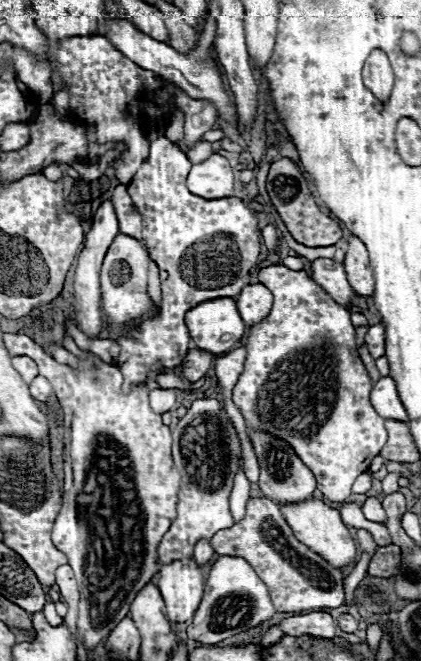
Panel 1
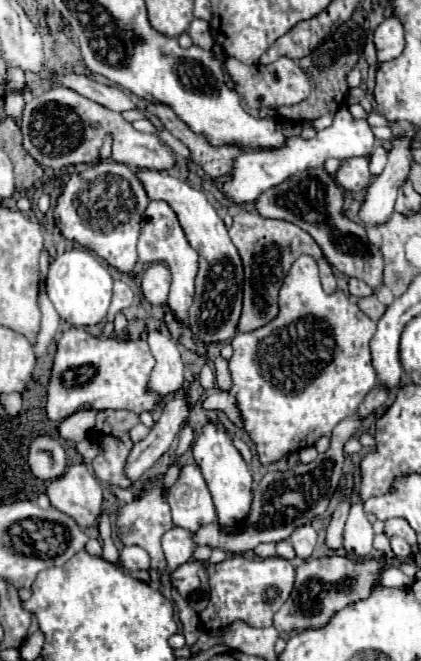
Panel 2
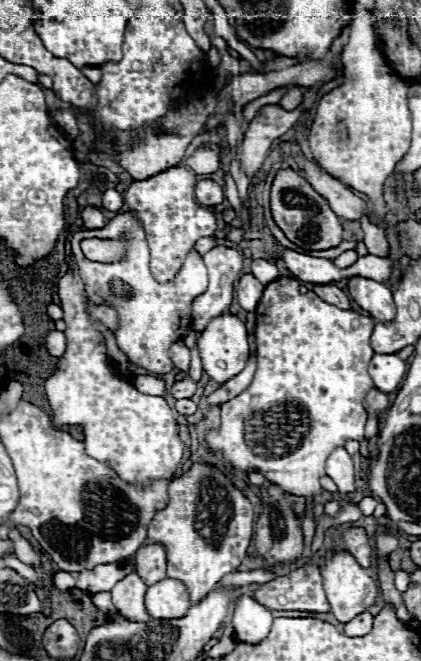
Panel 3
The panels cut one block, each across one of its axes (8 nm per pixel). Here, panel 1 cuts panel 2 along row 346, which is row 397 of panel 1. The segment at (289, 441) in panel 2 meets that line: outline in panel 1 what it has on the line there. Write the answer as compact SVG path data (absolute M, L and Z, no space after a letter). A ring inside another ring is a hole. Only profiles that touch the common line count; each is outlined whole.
M276 264L262 268L258 278L274 294L274 306L262 322L248 330L248 358L234 386L234 404L250 428L268 432L292 446L296 456L314 472L318 490L326 500L344 504L352 482L370 468L370 460L386 444L384 418L370 404L372 380L358 354L350 312L334 302L304 270L290 270Z

